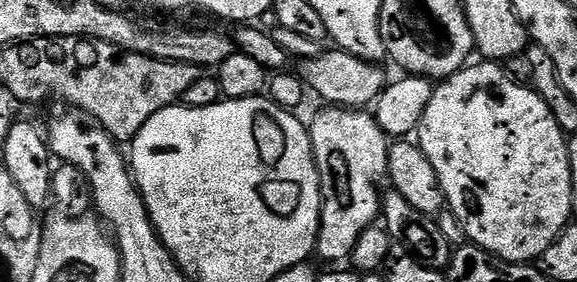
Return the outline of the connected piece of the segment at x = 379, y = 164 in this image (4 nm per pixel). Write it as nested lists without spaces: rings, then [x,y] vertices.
[[[322,107],[308,128],[314,162],[322,180],[322,218],[316,253],[326,261],[342,263],[345,257],[353,258],[360,235],[379,220],[378,180],[387,176],[392,141],[378,126],[378,120],[361,109]]]

